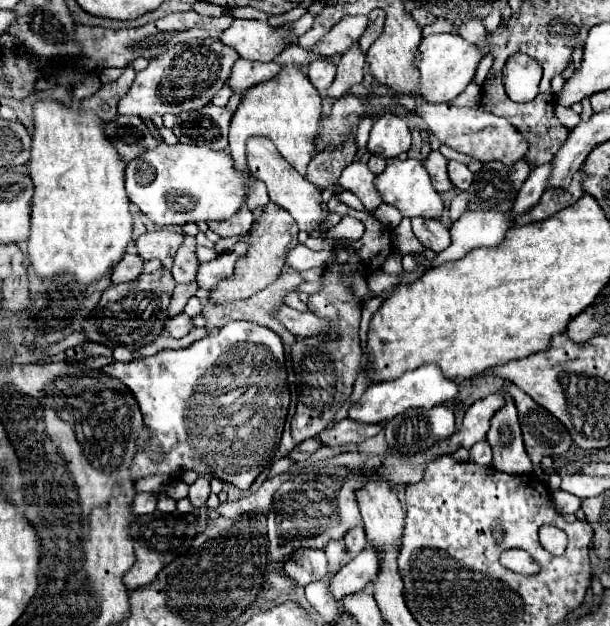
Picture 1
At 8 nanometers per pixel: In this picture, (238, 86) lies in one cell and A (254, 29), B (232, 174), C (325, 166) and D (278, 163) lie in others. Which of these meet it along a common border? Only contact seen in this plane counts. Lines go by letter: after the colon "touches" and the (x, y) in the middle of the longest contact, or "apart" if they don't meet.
A: touches (255, 61)
B: apart
C: apart
D: apart

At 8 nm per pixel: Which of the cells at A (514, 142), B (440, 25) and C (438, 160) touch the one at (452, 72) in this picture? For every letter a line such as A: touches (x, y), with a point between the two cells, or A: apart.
A: touches (431, 102)
B: touches (439, 33)
C: apart

